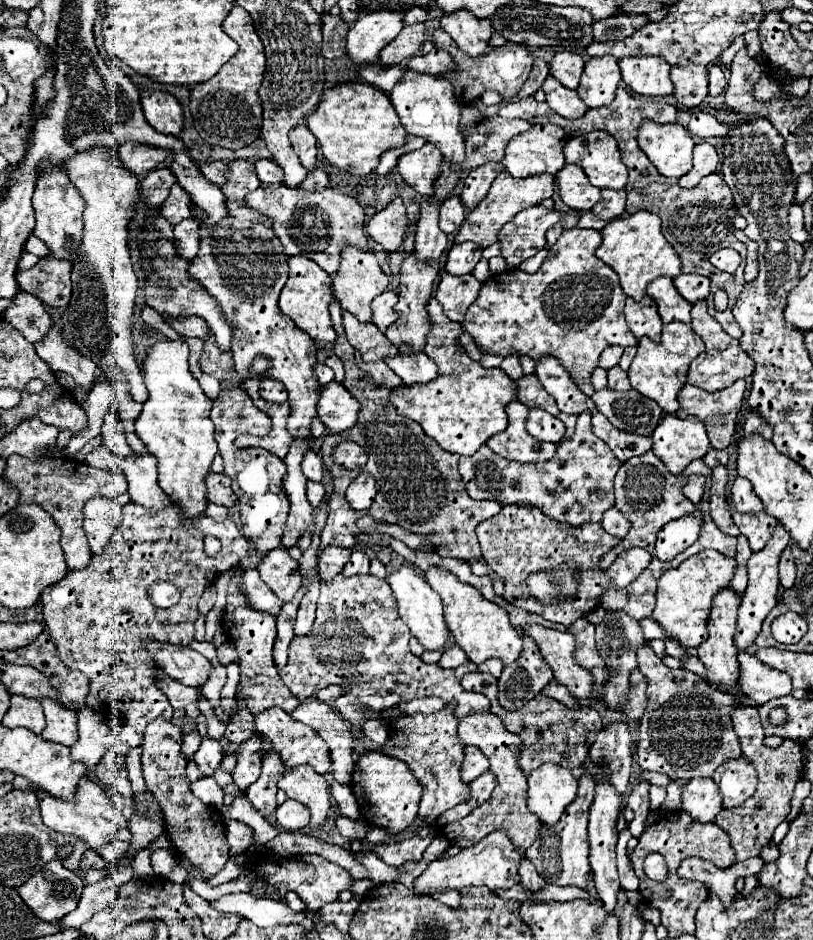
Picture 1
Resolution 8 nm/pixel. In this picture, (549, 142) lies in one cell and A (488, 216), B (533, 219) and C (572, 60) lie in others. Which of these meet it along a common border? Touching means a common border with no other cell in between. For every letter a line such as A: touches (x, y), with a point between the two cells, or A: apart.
A: touches (528, 176)
B: apart
C: apart

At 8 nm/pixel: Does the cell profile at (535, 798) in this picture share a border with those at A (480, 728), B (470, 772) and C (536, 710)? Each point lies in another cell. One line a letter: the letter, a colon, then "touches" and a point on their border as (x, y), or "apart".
A: touches (527, 805)
B: apart
C: touches (552, 762)

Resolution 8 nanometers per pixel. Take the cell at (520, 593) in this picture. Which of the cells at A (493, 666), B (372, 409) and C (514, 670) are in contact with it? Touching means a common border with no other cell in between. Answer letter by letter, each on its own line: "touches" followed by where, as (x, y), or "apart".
A: apart
B: touches (478, 524)
C: apart

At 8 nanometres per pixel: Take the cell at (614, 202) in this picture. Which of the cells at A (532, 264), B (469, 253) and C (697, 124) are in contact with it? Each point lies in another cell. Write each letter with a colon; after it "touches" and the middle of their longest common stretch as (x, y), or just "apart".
A: apart
B: apart
C: apart

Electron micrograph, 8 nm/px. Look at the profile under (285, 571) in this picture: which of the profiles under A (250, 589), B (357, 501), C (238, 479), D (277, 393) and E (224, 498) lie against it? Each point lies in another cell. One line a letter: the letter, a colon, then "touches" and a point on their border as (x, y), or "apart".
A: touches (269, 586)
B: apart
C: touches (271, 551)
D: apart
E: apart

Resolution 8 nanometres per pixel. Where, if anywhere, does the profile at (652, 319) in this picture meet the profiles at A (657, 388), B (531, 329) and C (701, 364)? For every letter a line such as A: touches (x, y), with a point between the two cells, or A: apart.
A: touches (651, 338)
B: touches (626, 321)
C: apart

